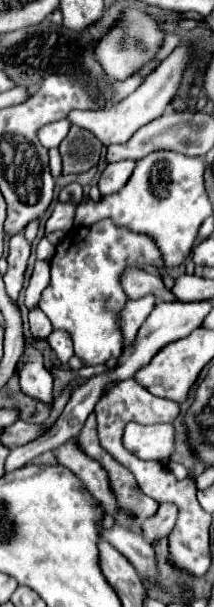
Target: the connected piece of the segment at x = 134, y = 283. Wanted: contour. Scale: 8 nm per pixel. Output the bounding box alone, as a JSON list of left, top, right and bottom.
[122,267,176,301]

